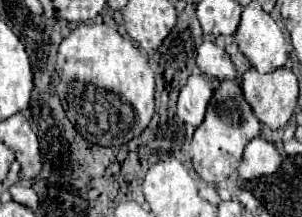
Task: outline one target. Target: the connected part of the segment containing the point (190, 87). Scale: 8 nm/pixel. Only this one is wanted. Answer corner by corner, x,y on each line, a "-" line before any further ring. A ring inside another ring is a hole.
201,73
191,75
179,93
177,117
187,125
193,125
193,127
201,125
209,97
211,97
211,85
205,79
205,75

